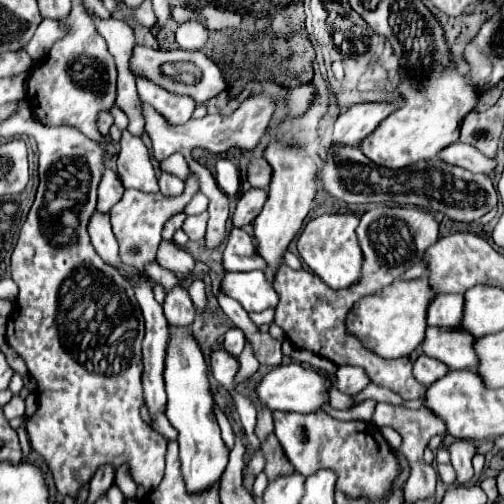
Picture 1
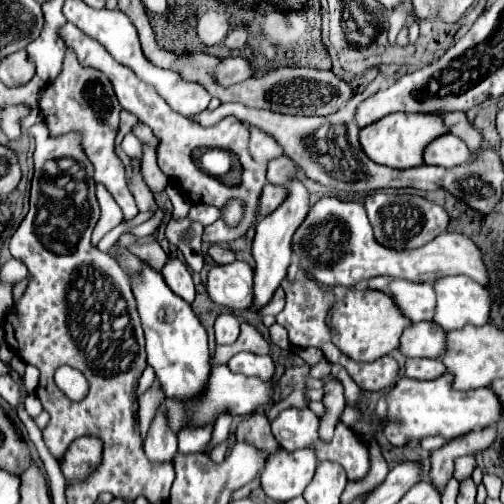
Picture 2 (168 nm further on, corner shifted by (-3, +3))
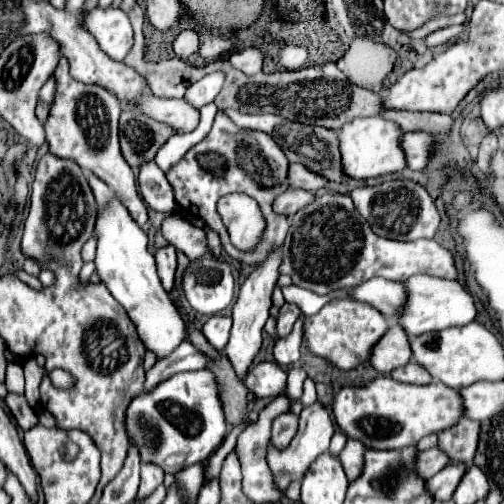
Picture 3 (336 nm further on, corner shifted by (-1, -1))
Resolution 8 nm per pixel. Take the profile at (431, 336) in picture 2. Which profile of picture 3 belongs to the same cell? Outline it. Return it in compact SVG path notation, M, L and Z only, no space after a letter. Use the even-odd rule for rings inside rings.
M392 325L370 351L370 365L380 373L390 373L392 369L406 365L410 357L408 335L400 329L400 325Z

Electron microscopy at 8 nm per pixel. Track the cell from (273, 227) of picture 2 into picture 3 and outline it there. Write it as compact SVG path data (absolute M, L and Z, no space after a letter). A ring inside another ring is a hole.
M274 249L270 253L270 257L262 265L258 265L250 273L250 277L244 281L244 285L240 287L240 295L238 295L238 299L234 303L234 309L232 309L234 325L232 325L230 341L228 341L226 349L224 349L224 355L230 359L236 375L238 375L238 379L242 379L248 373L248 369L250 369L250 365L252 365L252 361L254 361L254 357L256 357L256 353L258 353L258 349L262 345L262 329L264 329L264 323L268 319L268 311L272 307L270 297L272 297L272 291L276 287L276 279L280 275L278 273L280 261L282 261L280 251Z

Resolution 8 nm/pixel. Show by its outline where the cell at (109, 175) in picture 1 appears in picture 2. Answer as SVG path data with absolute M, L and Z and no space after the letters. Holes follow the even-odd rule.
M98 185L98 201L100 201L100 221L94 227L92 233L92 243L96 245L110 229L114 229L116 225L122 223L122 209L120 205L116 205L116 199L112 197L112 193L108 193L108 189L104 189L104 185Z

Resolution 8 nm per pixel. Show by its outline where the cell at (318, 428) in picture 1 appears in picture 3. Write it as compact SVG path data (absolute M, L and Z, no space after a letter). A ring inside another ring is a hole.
M282 413L272 423L270 443L274 447L288 447L288 443L296 435L296 429L298 429L298 415L294 415L294 413Z

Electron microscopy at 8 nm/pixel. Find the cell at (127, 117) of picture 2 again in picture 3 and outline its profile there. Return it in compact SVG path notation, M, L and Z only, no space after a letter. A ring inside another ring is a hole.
M128 113L120 115L120 147L122 155L132 165L134 173L138 173L140 165L146 161L154 161L158 149L176 133L174 127L166 123L158 123L144 113Z

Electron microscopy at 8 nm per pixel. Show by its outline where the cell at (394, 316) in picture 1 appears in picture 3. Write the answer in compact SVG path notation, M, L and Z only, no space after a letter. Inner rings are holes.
M334 299L326 303L316 315L304 317L304 341L312 355L328 359L338 369L354 369L370 357L374 343L386 333L388 319L378 313L378 309L354 301L354 299Z

